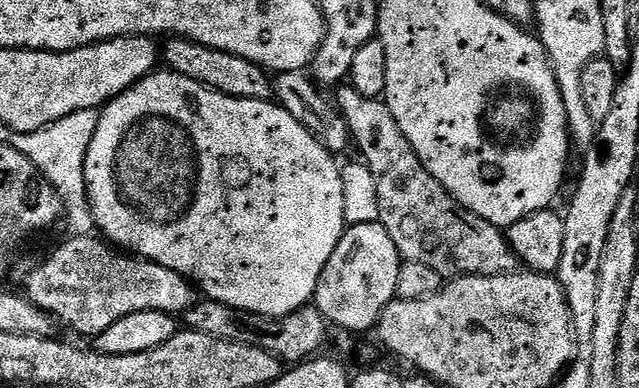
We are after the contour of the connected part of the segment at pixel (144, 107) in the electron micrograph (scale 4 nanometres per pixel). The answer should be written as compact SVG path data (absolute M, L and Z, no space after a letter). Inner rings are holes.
M163 68L148 74L136 86L131 86L124 94L117 95L102 107L97 132L85 164L85 184L91 201L90 217L95 218L99 225L98 233L112 246L124 252L130 251L132 255L149 262L161 264L183 278L190 278L202 293L204 290L220 307L231 307L269 319L285 319L312 305L317 284L325 272L325 264L329 264L337 244L343 238L345 223L348 221L347 190L343 187L343 174L335 162L338 162L336 155L323 147L313 132L301 124L301 120L293 120L293 116L289 116L289 112L278 101L262 102L225 96L210 90L208 86L197 84L197 80L189 80ZM213 156L239 156L239 162L251 162L251 178L265 178L265 208L201 208L201 212L189 212L187 166L213 166Z

